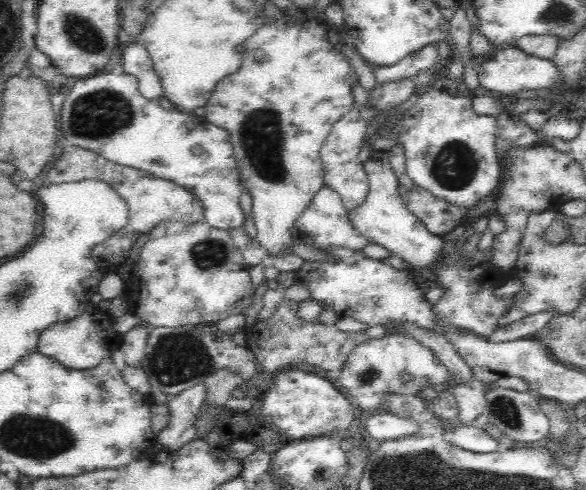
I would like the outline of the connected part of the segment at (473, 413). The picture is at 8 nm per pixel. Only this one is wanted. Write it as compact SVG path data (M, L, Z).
M478 383L455 384L451 388L456 400L456 416L459 425L475 425L479 415L485 413L484 389Z

